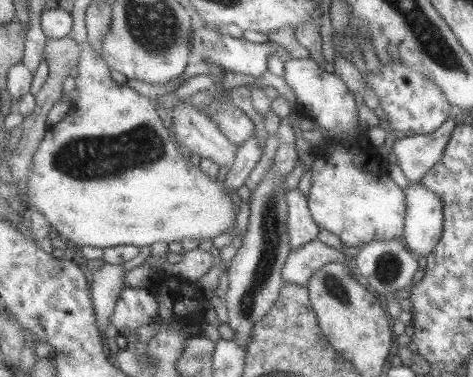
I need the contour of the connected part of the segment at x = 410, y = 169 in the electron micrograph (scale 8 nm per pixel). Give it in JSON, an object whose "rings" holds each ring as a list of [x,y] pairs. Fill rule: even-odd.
{"rings":[[[450,115],[431,135],[407,134],[401,140],[394,140],[392,151],[397,159],[395,164],[405,175],[408,184],[419,183],[439,163],[456,123],[454,116]]]}

